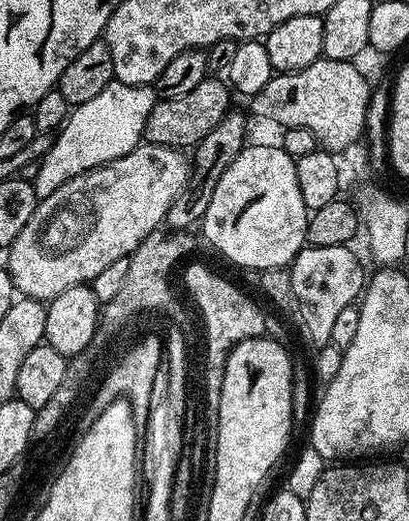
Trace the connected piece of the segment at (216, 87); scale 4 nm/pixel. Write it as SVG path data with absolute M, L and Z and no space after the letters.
M208 78L201 82L201 86L189 90L189 94L181 94L181 98L156 99L145 122L143 135L146 143L180 150L194 149L201 138L205 138L205 134L209 134L209 130L213 130L213 126L217 126L217 122L221 122L221 118L232 111L231 96L233 97L233 92L226 79Z

